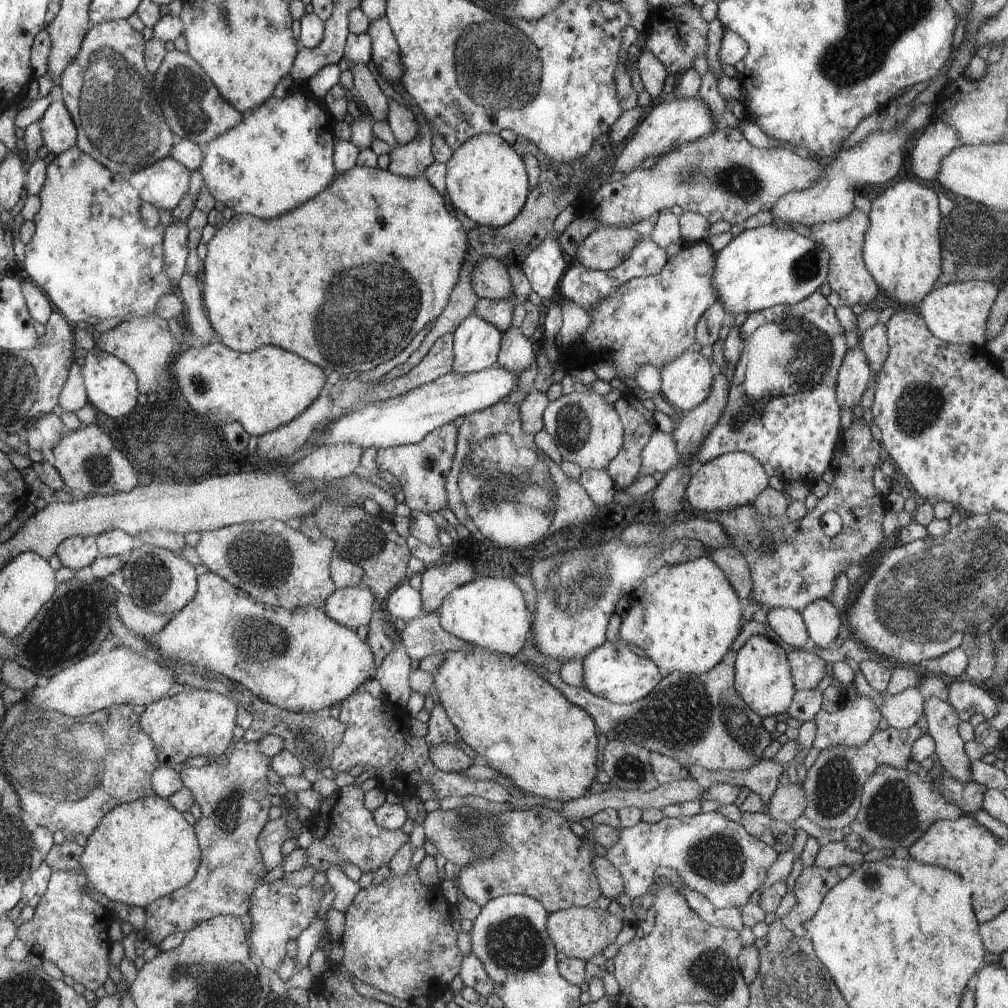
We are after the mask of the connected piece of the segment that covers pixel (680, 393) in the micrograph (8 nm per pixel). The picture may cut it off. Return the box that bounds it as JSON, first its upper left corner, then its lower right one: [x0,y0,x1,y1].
[659,350,714,413]

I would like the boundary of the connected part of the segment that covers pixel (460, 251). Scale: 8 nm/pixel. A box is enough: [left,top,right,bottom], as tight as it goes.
[202,165,468,376]

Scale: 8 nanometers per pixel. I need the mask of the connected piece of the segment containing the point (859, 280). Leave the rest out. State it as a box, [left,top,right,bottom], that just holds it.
[810,208,878,308]

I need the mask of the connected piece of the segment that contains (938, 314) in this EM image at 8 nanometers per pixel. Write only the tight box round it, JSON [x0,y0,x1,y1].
[915,281,1003,348]

